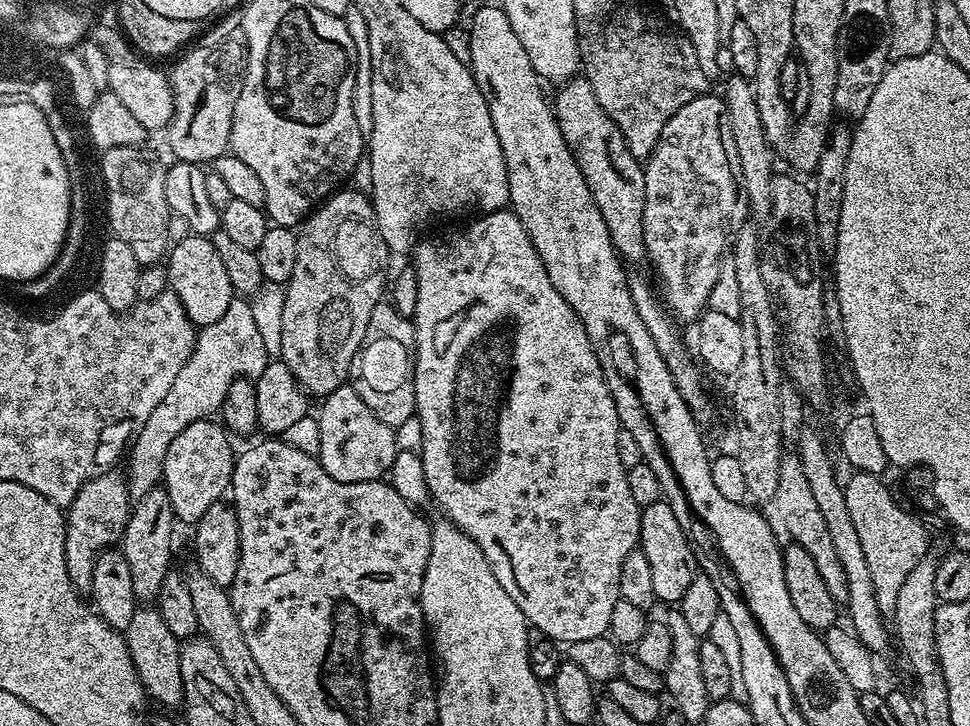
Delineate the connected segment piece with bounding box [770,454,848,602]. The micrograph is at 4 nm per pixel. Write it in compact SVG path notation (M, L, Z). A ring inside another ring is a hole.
M784 454L781 465L778 466L778 488L774 491L771 507L776 507L776 516L780 519L779 527L788 531L787 539L793 544L802 546L807 550L810 558L818 565L818 575L822 582L826 582L826 590L836 601L844 602L848 599L848 583L846 582L846 570L842 570L842 562L838 559L838 553L834 550L834 542L830 538L830 530L826 527L826 521L818 510L818 505L812 497L806 474L802 470L802 462L795 454Z

